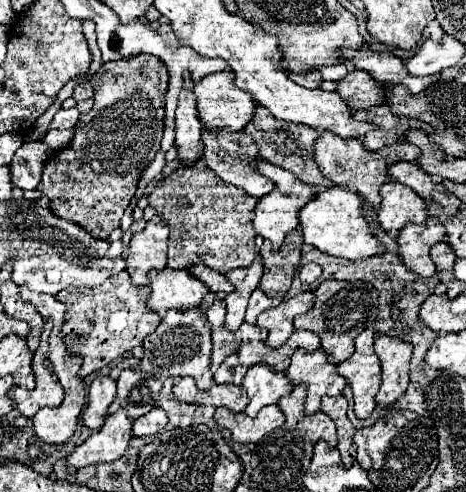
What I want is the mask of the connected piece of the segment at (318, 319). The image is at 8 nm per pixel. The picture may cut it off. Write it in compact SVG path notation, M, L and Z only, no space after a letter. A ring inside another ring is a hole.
M327 280L321 282L315 290L315 306L307 314L299 314L295 318L295 328L313 330L321 336L321 348L327 352L329 362L341 364L355 352L355 336L377 318L377 300L379 292L375 286L369 286L369 282L353 280Z

